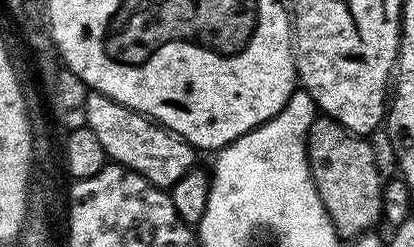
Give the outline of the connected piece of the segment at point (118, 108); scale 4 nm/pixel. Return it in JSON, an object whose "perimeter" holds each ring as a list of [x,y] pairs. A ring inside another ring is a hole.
{"perimeter":[[[92,91],[86,101],[86,125],[98,137],[102,149],[107,153],[109,160],[121,163],[134,173],[146,177],[156,187],[170,189],[188,171],[197,166],[197,148],[187,143],[181,135],[175,135],[167,127],[160,126],[155,119],[131,111],[126,105],[106,97],[101,91]]]}

